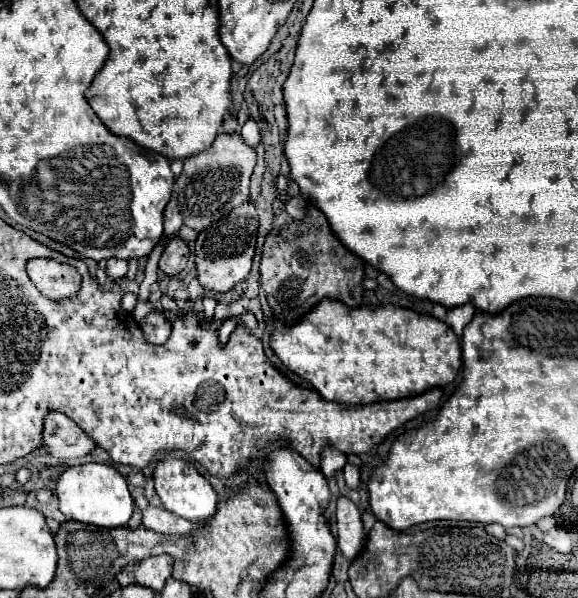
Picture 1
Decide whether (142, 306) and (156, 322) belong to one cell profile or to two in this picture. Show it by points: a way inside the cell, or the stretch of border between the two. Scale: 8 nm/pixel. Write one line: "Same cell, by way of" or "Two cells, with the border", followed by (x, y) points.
Two cells, with the border (140, 324), (140, 321), (142, 321), (142, 319), (144, 319), (144, 317), (146, 317), (148, 313), (152, 313), (156, 310)

